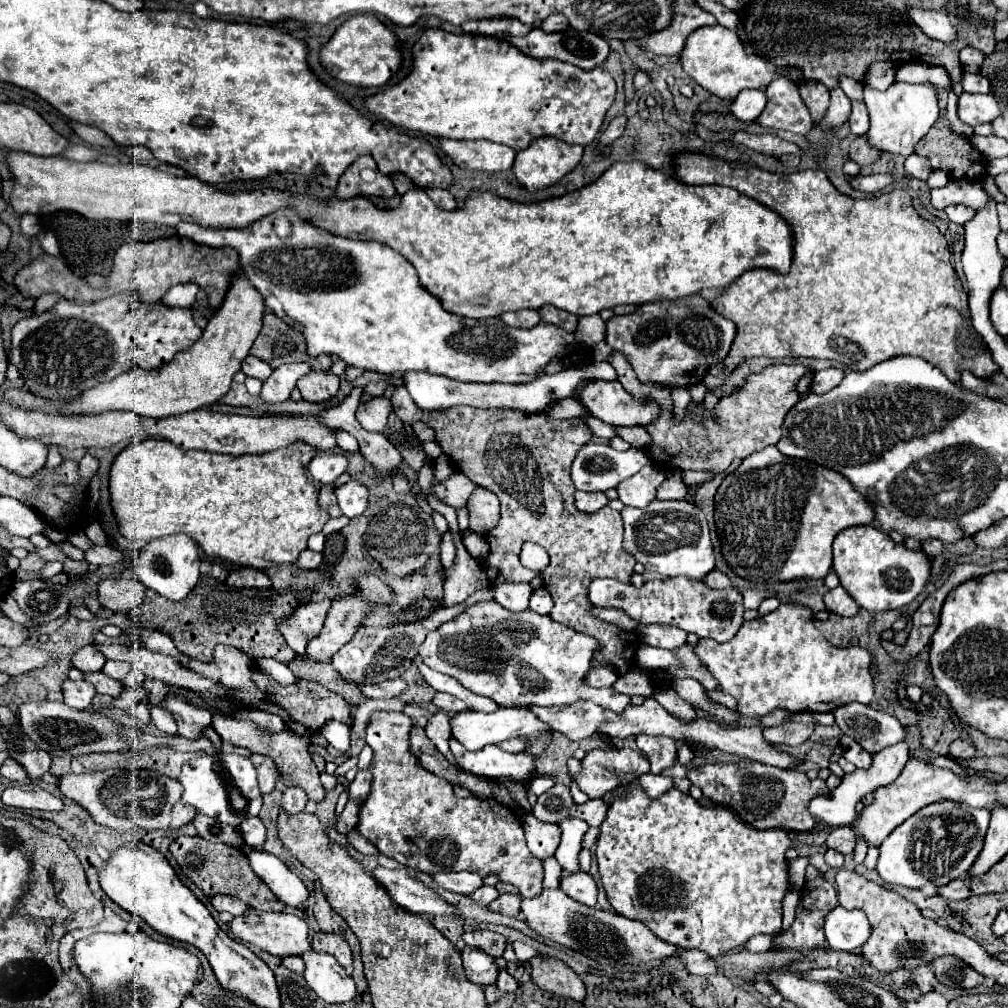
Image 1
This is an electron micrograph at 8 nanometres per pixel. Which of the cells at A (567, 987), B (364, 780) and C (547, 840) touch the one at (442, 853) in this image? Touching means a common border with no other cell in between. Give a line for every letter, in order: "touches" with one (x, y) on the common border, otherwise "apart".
A: apart
B: touches (369, 787)
C: touches (526, 842)

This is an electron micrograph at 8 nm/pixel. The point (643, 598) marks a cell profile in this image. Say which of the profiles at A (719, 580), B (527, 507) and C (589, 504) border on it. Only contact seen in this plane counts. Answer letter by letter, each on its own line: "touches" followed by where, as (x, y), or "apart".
A: touches (714, 588)
B: touches (603, 577)
C: apart

